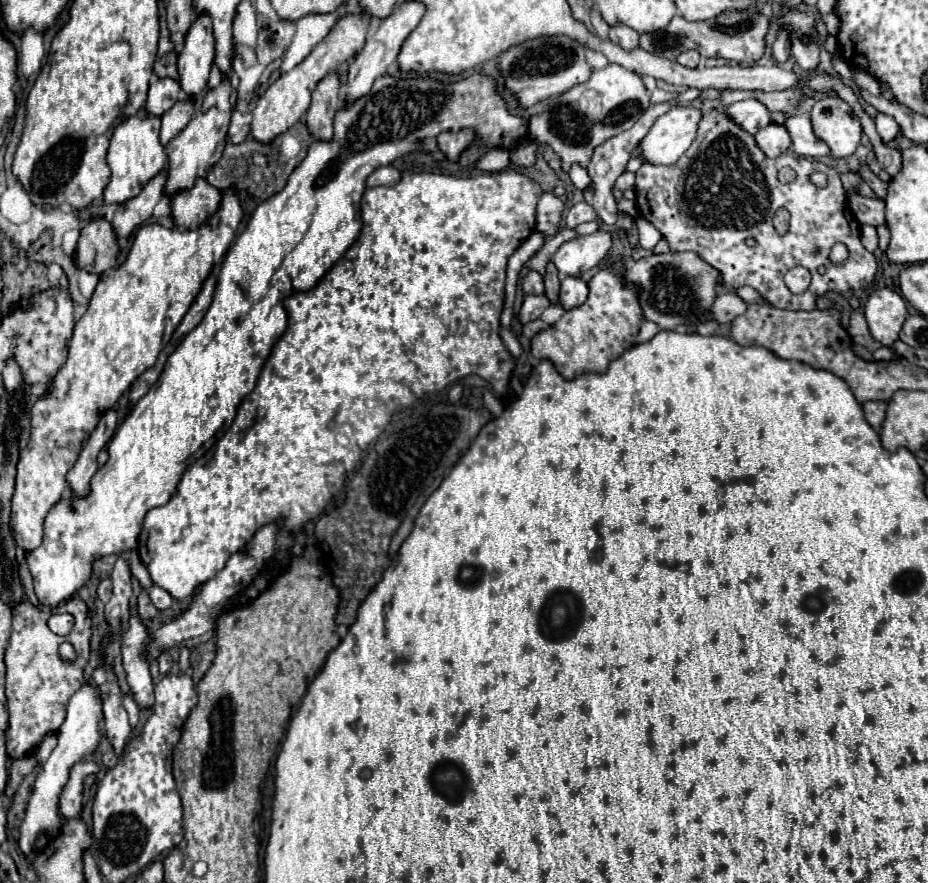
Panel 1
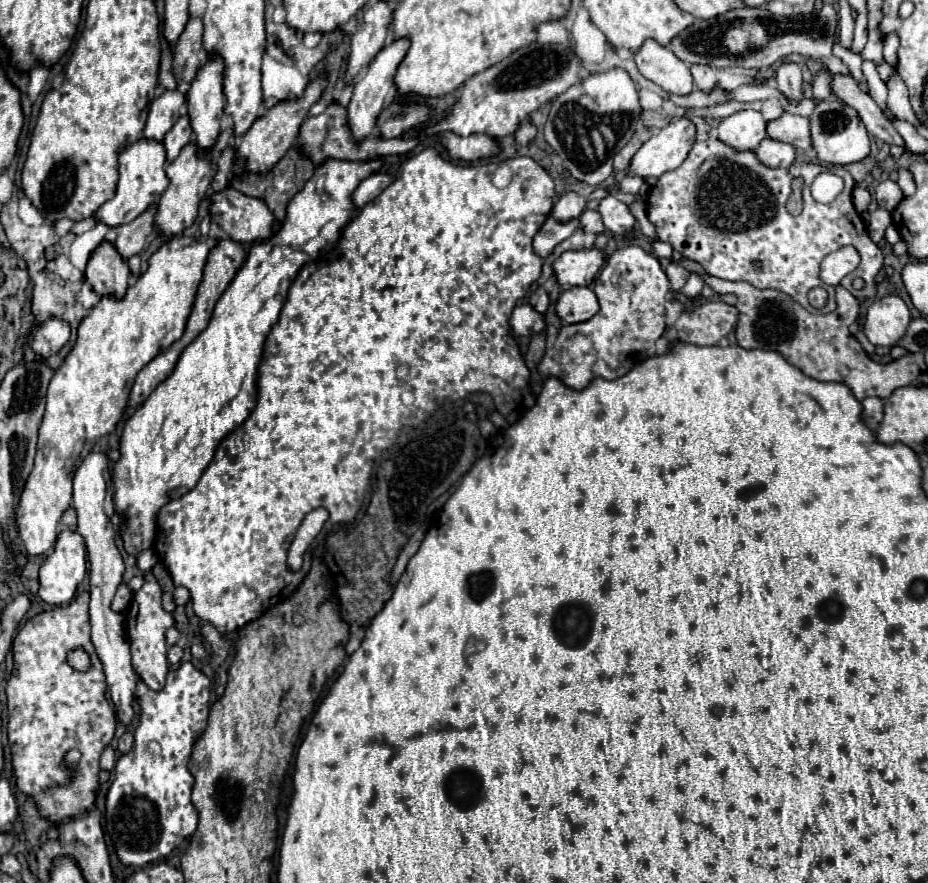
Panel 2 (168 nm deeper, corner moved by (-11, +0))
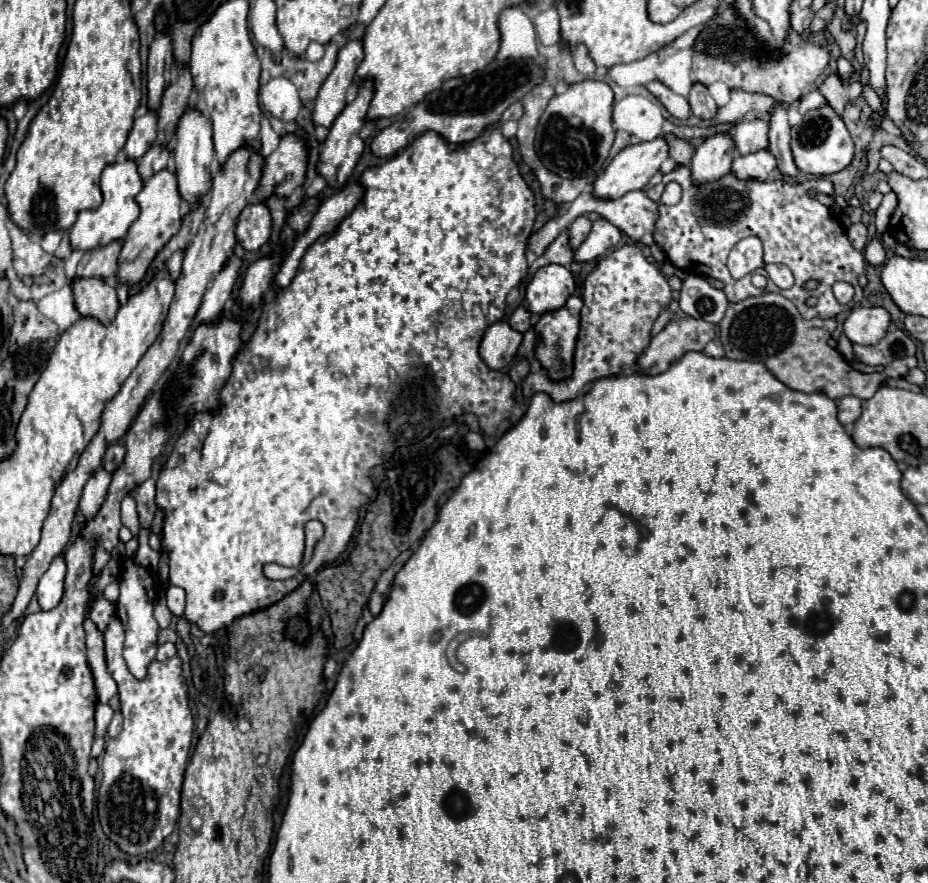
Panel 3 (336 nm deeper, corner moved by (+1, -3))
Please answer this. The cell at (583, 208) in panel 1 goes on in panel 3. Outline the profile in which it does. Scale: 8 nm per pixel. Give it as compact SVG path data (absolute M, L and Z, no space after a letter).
M576 217L574 221L572 221L572 225L570 225L570 247L572 249L578 249L580 245L582 245L582 241L588 237L588 233L590 233L590 229L592 229L592 221L588 219L588 217Z

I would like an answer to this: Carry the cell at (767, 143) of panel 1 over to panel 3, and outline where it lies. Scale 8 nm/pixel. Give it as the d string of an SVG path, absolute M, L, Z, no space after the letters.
M756 151L752 155L736 155L732 161L730 173L736 175L742 181L756 179L756 181L766 181L770 173L776 169L776 159L772 157L770 151Z

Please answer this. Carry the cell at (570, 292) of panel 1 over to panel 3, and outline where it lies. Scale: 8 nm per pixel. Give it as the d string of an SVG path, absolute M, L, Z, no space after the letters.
M574 295L566 301L566 305L562 309L552 311L552 313L544 313L540 317L540 321L534 325L534 331L538 335L536 359L546 369L546 373L552 381L564 381L572 375L574 345L576 345L576 335L578 335L578 329L580 329L580 309L582 309L582 299Z

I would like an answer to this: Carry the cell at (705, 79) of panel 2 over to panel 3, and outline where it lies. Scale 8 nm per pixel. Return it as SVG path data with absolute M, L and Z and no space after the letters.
M696 83L690 91L690 99L688 99L690 107L692 107L692 113L700 119L712 119L718 111L718 105L714 103L714 99L710 97L708 89L700 83Z

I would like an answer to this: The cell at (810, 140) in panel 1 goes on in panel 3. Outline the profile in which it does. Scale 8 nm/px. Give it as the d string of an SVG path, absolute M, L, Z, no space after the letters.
M754 119L748 123L738 123L732 131L732 141L736 153L748 155L768 147L768 123L762 119Z

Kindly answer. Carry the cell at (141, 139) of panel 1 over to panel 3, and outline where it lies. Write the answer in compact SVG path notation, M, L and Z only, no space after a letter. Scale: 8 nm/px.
M126 159L124 163L108 165L100 177L100 189L102 189L104 201L96 211L82 211L78 215L76 223L70 229L70 247L78 249L78 251L92 251L92 247L104 247L112 241L124 239L128 233L128 227L140 215L140 207L134 201L134 197L140 193L142 187L144 187L144 183L138 175L134 161Z

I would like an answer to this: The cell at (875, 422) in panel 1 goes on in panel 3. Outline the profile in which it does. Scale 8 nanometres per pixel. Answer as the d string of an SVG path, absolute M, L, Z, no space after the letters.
M856 397L838 399L836 405L838 405L838 421L840 421L842 425L854 423L854 421L860 417L860 413L862 413L862 403L860 403L860 399L856 399Z

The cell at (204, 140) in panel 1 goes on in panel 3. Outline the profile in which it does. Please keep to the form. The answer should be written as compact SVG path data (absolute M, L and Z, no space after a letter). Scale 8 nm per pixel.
M166 169L152 175L144 183L144 189L136 195L136 203L140 205L140 217L128 229L128 235L122 243L122 251L118 255L118 269L116 269L118 283L124 283L128 291L134 291L134 285L138 285L146 277L154 257L180 231L182 225L182 215L180 215L182 199L176 189L176 177Z

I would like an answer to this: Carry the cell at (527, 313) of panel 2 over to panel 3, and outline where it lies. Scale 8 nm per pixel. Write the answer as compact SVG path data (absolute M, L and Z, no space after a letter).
M506 321L494 323L484 333L480 341L480 357L494 371L504 371L516 355L516 349L522 343L522 335L514 331Z

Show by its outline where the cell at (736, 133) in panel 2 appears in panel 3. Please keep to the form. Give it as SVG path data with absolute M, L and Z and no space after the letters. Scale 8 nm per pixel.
M718 133L706 139L694 153L690 163L692 183L700 187L704 183L714 183L730 173L734 159L734 145L728 133Z

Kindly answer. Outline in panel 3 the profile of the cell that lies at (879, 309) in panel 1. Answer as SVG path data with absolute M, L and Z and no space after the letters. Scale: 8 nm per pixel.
M854 307L844 321L844 335L858 345L876 345L890 325L884 307Z

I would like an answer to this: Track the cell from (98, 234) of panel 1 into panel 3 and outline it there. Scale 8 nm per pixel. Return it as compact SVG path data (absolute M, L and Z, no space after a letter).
M78 279L72 285L74 303L82 317L94 317L100 323L112 323L120 307L116 289L100 279Z

